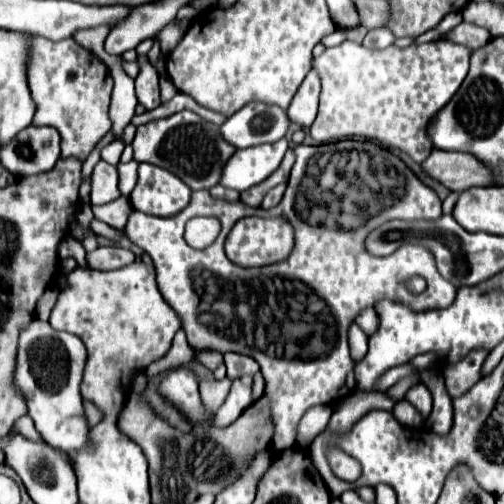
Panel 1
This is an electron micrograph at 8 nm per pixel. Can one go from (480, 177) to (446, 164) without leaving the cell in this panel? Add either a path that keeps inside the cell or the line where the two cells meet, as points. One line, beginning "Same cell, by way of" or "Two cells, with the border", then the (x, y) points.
Same cell, by way of (463, 175)

